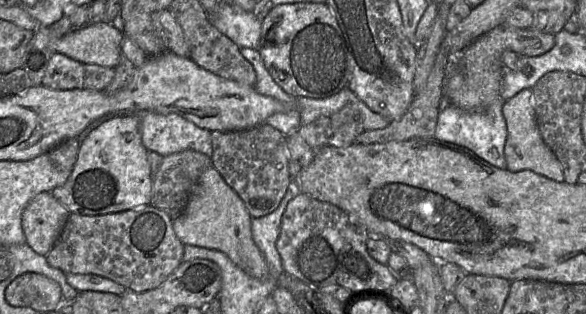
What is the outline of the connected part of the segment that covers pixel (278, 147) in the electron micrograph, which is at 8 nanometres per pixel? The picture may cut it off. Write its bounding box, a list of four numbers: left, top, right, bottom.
[212,125,291,218]

